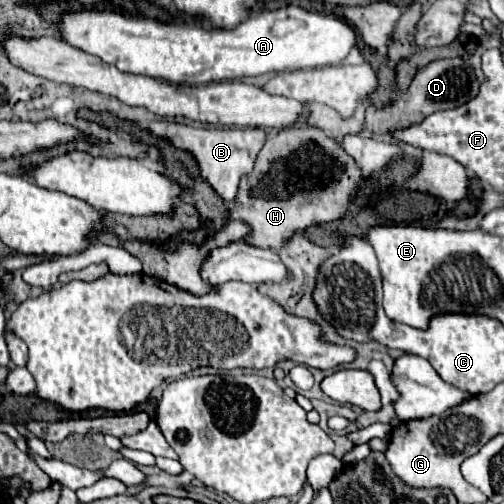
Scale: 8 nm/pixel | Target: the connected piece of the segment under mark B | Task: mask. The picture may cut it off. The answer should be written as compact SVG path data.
M166 120L152 122L146 130L158 138L166 138L174 148L190 152L194 156L194 160L198 162L202 178L220 194L220 198L226 204L232 204L240 178L246 176L248 172L252 172L252 164L256 160L256 154L262 150L264 136L266 136L266 132L262 128L246 128L246 130L214 128L214 130L206 130L206 128L194 128L188 124L174 124L174 122L166 122Z

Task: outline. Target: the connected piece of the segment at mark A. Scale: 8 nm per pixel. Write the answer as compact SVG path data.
M298 6L280 10L262 9L254 11L248 20L236 28L212 28L212 26L188 26L188 24L166 24L152 18L130 18L112 10L78 10L62 12L60 36L70 46L100 56L104 62L114 64L118 70L128 74L142 74L150 78L162 78L176 84L208 84L222 80L236 80L242 76L258 76L266 72L300 70L316 66L338 64L354 48L354 30L334 14L308 12Z

